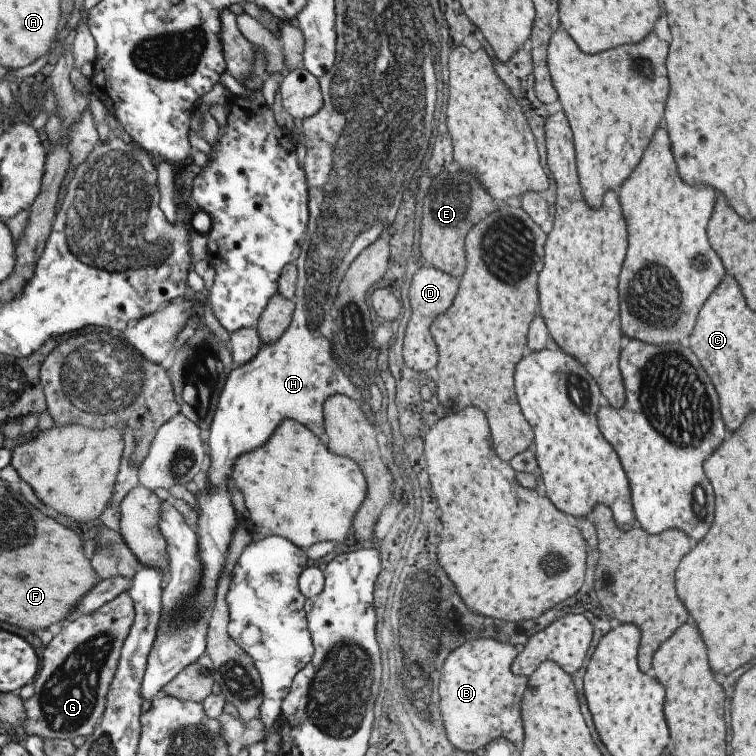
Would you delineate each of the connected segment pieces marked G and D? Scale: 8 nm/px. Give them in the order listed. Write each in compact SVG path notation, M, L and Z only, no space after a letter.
M123 592L90 614L74 616L65 628L51 638L41 652L37 673L31 681L34 692L28 700L23 701L26 718L21 726L27 735L71 741L77 736L87 737L93 733L103 715L106 693L115 673L122 643L128 636L133 620L131 598Z
M431 265L419 267L412 275L408 288L411 316L404 330L402 344L403 362L416 373L424 374L437 366L437 348L429 332L429 325L439 314L445 312L455 298L458 280Z

